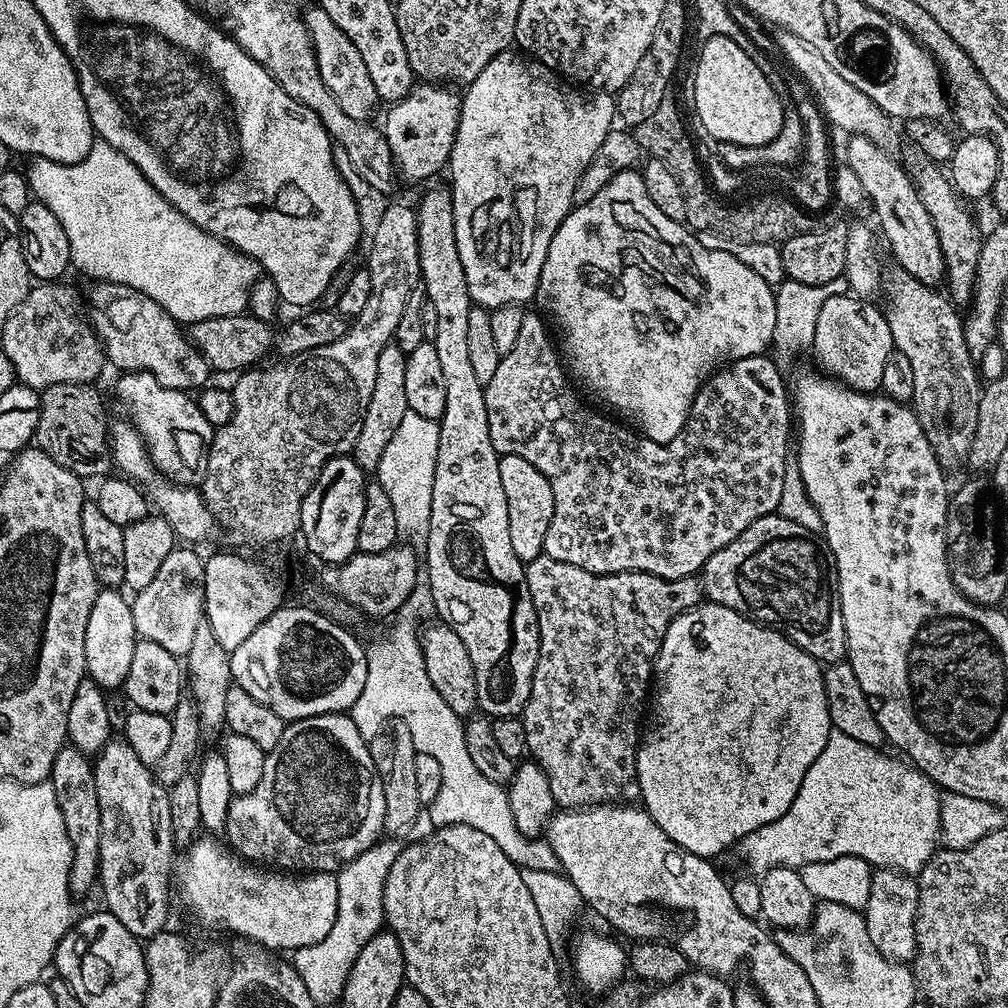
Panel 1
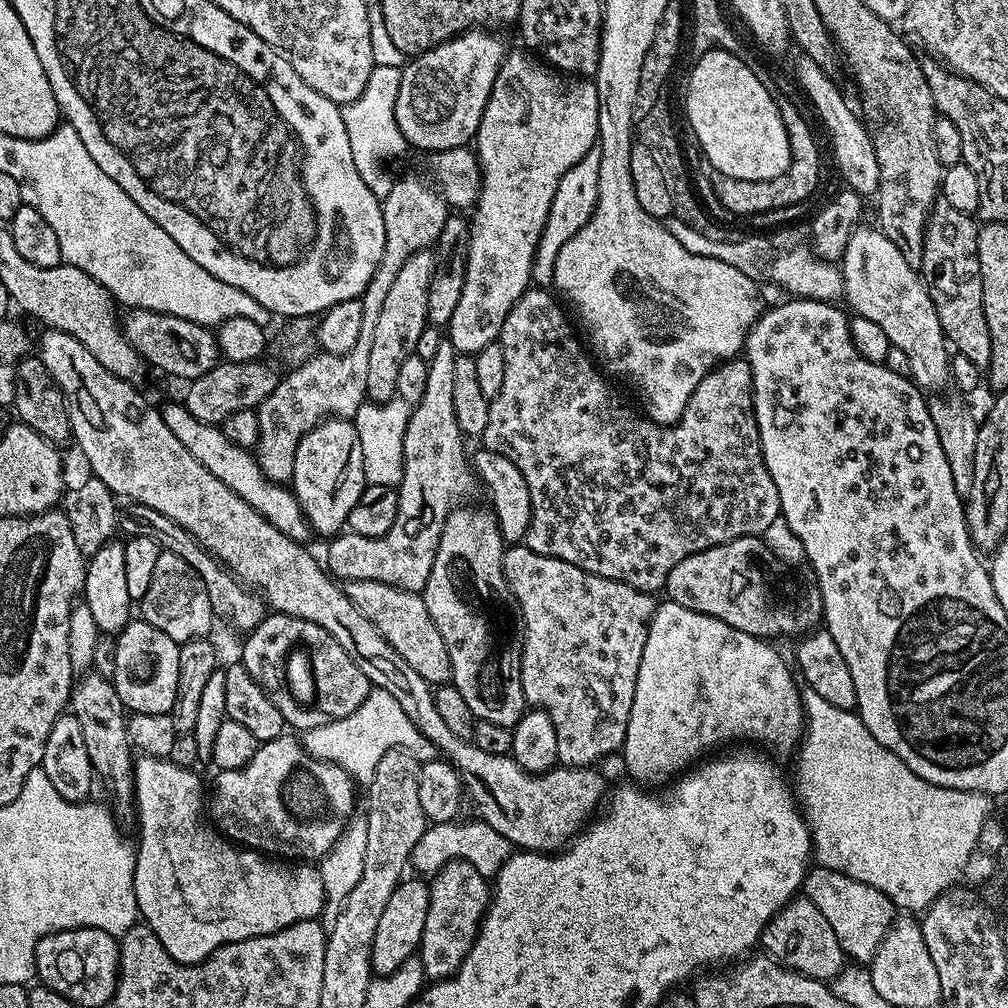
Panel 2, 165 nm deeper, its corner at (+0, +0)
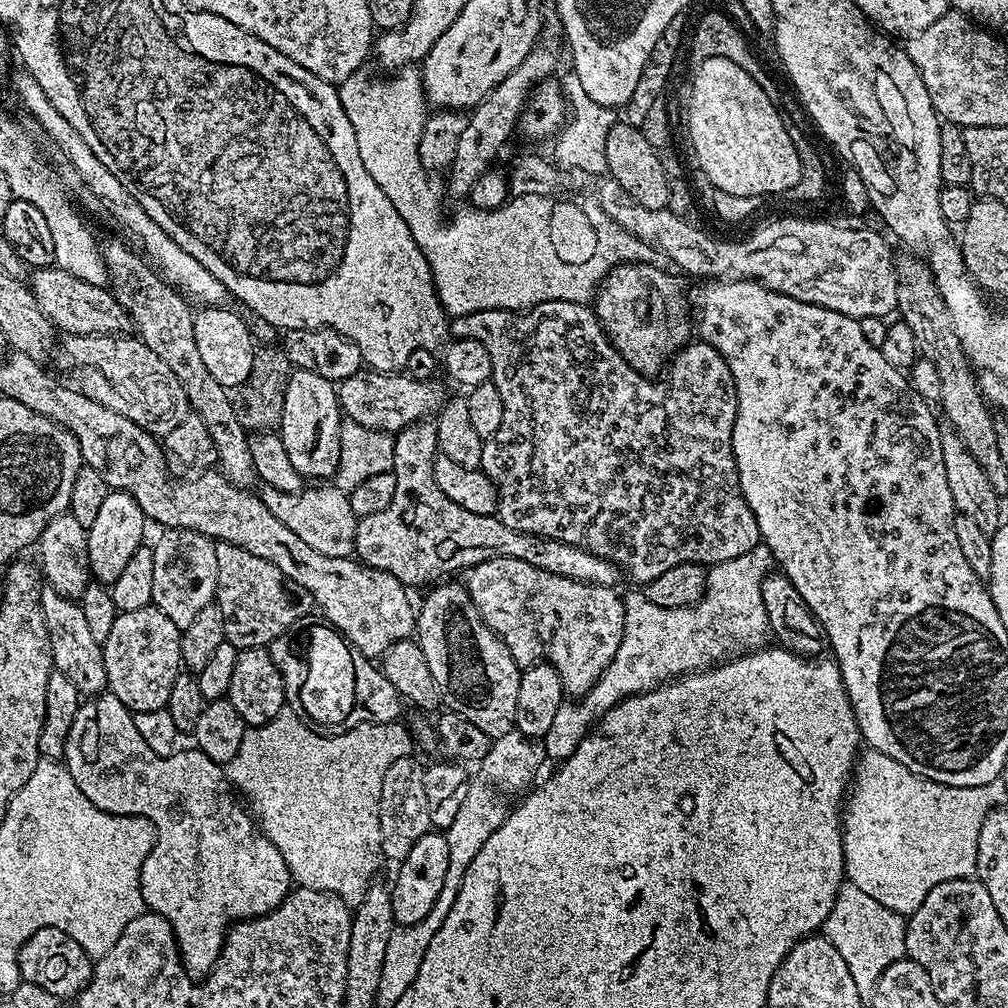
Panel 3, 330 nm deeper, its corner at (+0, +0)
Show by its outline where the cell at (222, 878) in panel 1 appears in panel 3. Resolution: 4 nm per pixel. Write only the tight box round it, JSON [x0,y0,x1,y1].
[62,690,294,982]

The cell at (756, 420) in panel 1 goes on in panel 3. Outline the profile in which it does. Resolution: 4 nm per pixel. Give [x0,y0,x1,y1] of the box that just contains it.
[474,300,761,586]

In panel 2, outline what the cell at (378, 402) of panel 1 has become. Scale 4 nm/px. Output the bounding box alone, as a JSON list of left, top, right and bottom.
[366,250,438,402]

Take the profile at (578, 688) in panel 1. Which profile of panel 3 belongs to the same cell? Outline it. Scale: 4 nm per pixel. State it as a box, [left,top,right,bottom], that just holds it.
[462,556,624,698]

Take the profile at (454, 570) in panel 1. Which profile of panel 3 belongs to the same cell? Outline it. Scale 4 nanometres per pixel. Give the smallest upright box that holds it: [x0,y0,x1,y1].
[414,582,522,740]

